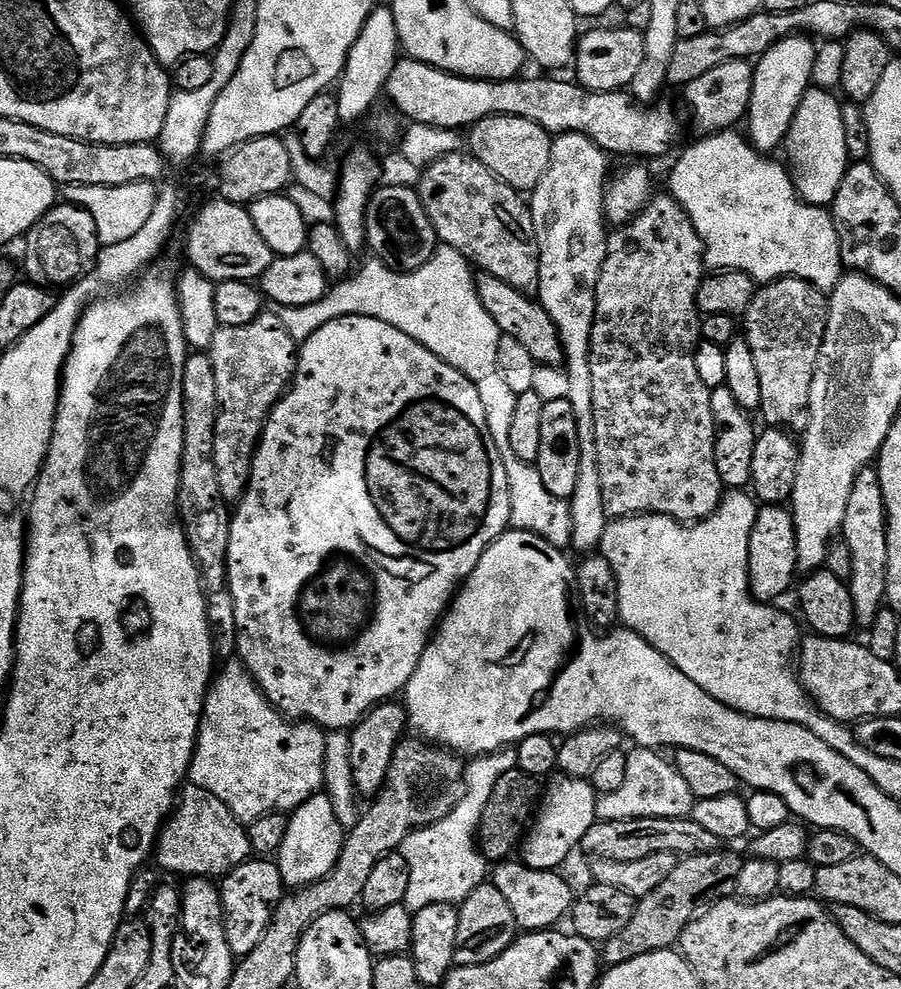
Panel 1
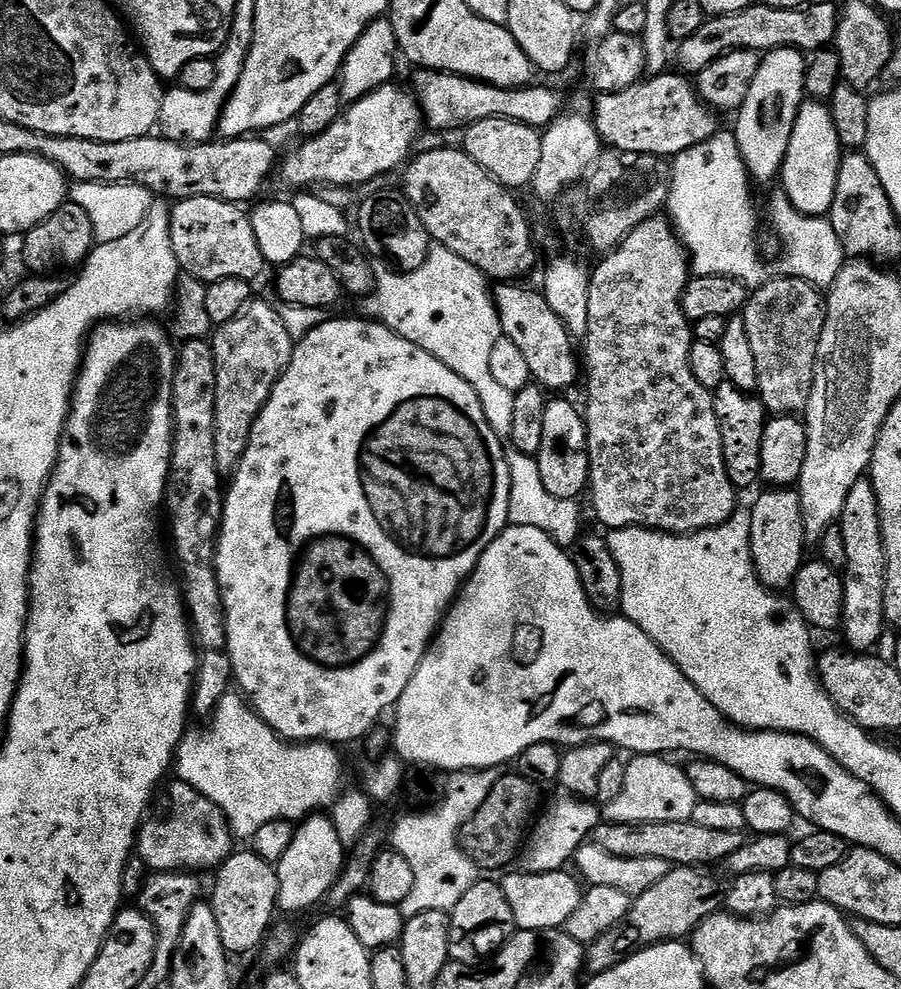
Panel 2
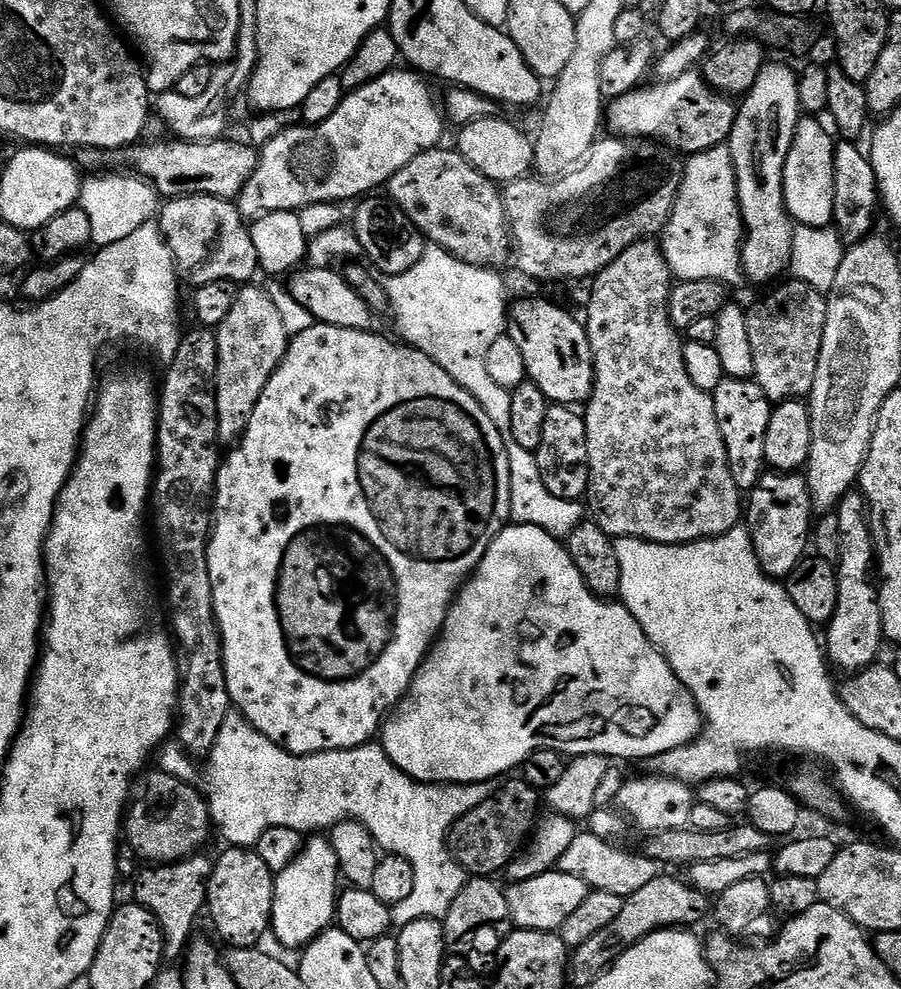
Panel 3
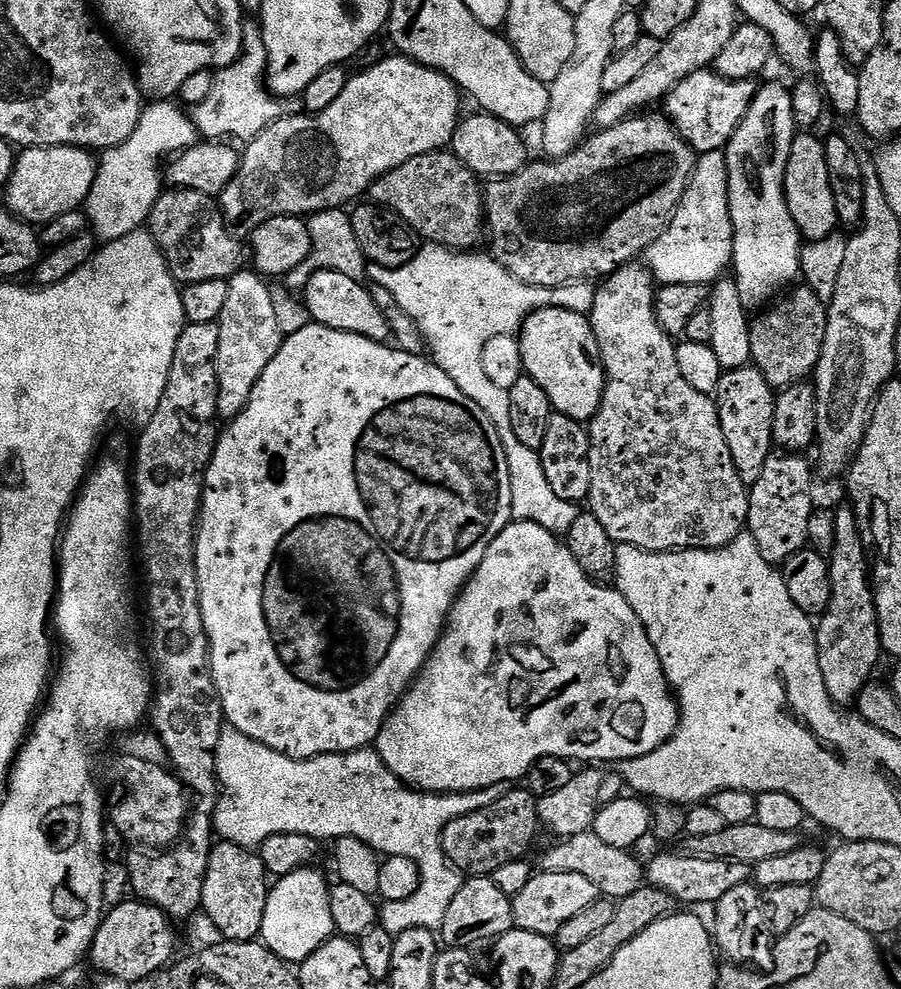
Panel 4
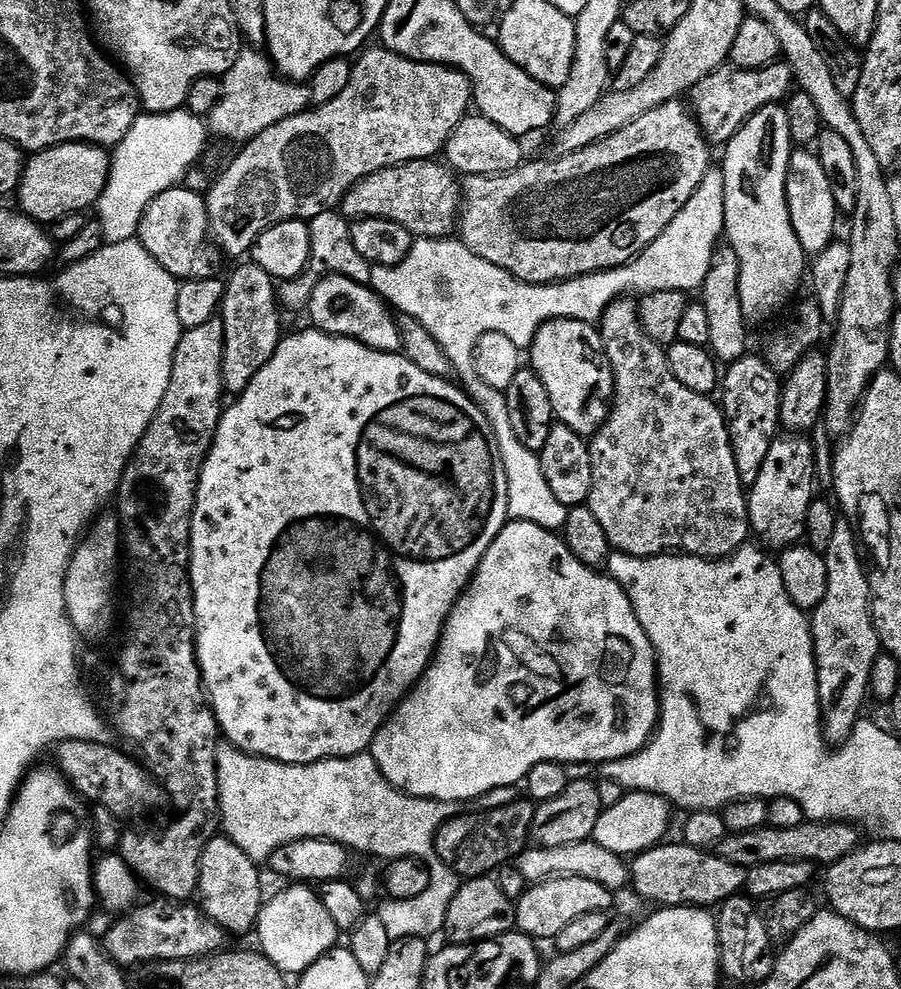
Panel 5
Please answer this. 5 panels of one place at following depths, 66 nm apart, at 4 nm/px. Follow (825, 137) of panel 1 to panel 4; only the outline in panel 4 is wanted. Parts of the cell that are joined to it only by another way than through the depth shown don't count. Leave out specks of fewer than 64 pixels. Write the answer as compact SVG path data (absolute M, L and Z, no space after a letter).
M808 130L796 135L790 146L790 158L786 162L784 175L784 197L788 209L801 237L808 242L833 235L838 228L834 194L830 190L830 170L826 170L824 140L812 135L816 134Z

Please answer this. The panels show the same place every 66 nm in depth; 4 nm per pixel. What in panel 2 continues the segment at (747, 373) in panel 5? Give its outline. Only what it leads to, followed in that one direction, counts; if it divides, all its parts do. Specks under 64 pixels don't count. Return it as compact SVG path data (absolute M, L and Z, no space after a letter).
M727 382L714 389L712 401L722 434L722 454L726 462L726 474L733 486L738 490L744 490L760 480L762 430L770 419L769 413L764 411L764 404L759 395L738 390Z

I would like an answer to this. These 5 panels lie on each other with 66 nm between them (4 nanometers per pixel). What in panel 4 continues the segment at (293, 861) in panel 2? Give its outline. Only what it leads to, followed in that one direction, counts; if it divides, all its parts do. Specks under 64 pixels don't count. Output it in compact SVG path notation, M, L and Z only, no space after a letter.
M315 867L294 870L294 874L279 877L269 887L266 898L266 918L262 918L259 939L278 958L293 966L304 963L307 953L318 950L334 935L334 918L330 914L330 880Z

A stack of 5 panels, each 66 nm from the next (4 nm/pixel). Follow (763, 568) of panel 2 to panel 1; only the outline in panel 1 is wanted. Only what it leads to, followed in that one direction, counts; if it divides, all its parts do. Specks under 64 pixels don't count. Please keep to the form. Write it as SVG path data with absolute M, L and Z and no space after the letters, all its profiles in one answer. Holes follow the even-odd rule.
M765 504L756 513L754 530L750 534L750 558L748 559L748 585L755 600L761 604L772 604L779 596L793 591L798 576L796 563L796 535L794 518L787 507L778 504ZM796 576L796 577L795 577ZM792 579L793 584L792 584Z

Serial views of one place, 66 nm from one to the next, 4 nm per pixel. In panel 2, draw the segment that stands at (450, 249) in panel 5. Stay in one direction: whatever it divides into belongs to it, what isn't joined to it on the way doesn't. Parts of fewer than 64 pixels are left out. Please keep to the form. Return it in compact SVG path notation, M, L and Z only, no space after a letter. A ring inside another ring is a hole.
M717 130L706 142L682 150L671 161L671 166L672 185L666 212L690 257L691 271L698 276L718 274L743 280L750 290L762 287L770 272L760 261L753 185L735 135ZM439 246L429 247L426 262L422 262L418 270L401 273L395 270L383 271L375 273L374 291L366 300L369 310L373 312L369 313L394 334L406 338L406 342L414 342L414 346L426 350L426 354L450 366L450 370L454 370L458 378L470 382L474 394L478 394L482 402L482 414L486 414L490 430L494 430L494 434L498 434L500 440L510 441L516 393L506 390L494 379L494 374L490 374L490 350L494 350L494 342L498 342L502 333L500 319L496 313L496 302L484 273L470 266L466 258L458 258L458 254ZM505 443L506 466L510 466L510 506L508 507L508 523L512 526L534 526L534 530L542 530L559 546L568 550L575 545L582 535L580 529L580 504L574 500L559 500L554 494L546 491L542 482L542 474L538 471L535 456L522 454L518 446Z

